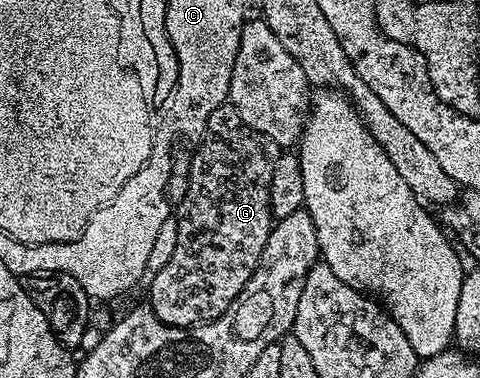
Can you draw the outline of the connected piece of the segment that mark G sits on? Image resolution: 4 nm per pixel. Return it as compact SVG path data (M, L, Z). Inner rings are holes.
M227 104L208 116L206 132L197 146L198 151L190 162L190 187L182 203L176 206L178 231L174 234L174 251L150 282L148 305L154 309L154 315L169 326L198 326L225 314L256 272L276 221L270 204L270 185L280 148L271 138L248 128L234 107Z

